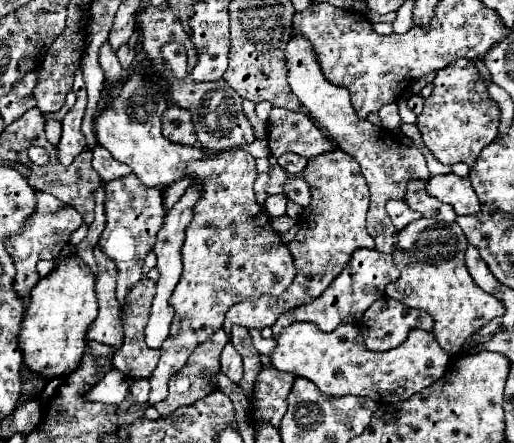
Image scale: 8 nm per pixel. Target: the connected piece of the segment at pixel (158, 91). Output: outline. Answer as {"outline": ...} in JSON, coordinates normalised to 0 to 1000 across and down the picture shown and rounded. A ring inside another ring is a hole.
{"outline":[[[263,158],[251,167],[235,212],[216,226],[185,271],[185,302],[189,321],[216,343],[216,352],[247,375],[255,375],[259,393],[290,424],[321,424],[344,411],[356,397],[372,397],[375,411],[391,420],[387,451],[375,470],[375,497],[360,519],[360,546],[352,560],[356,582],[356,614],[352,632],[333,668],[333,691],[340,695],[340,718],[333,731],[333,749],[313,781],[313,808],[305,831],[298,835],[294,889],[290,912],[302,916],[305,907],[325,898],[325,862],[329,853],[364,817],[368,799],[379,790],[383,777],[407,767],[430,736],[442,700],[473,677],[504,673],[504,668],[543,668],[574,628],[574,596],[570,578],[558,564],[558,551],[547,546],[547,528],[527,515],[527,492],[512,474],[512,465],[496,451],[494,415],[500,406],[496,357],[481,348],[473,334],[449,334],[426,348],[399,348],[387,330],[352,330],[340,325],[313,302],[313,257],[325,248],[325,221],[317,212],[317,194],[302,181],[290,181],[278,158]]]}

